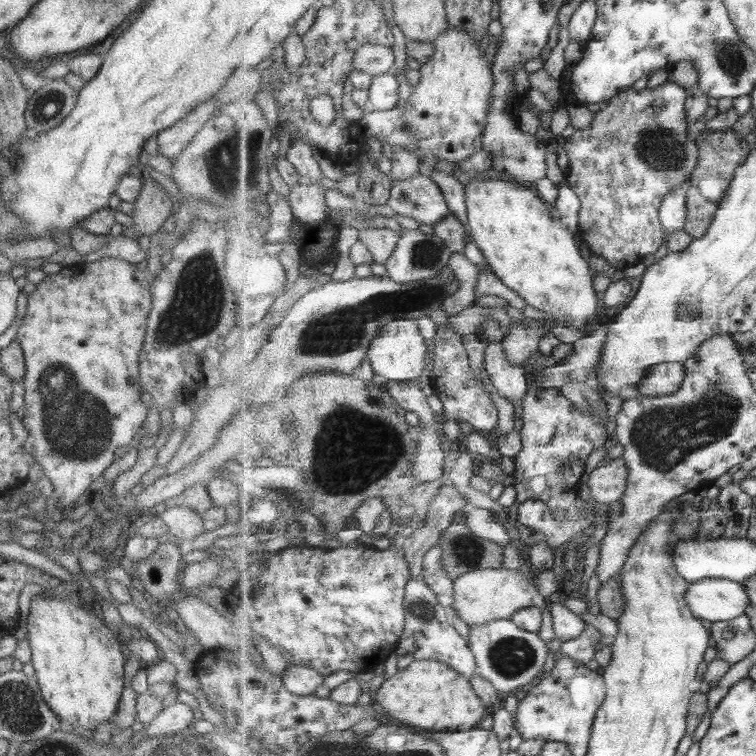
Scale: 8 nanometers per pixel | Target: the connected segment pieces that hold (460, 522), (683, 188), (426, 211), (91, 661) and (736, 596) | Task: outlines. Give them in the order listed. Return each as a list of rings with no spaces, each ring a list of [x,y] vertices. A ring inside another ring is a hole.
[[[463,510],[458,513],[439,542],[445,568],[453,580],[474,570],[503,566],[504,548],[499,543],[473,534],[465,514]]]
[[[687,182],[678,186],[677,189],[671,190],[669,194],[666,194],[662,202],[660,217],[663,226],[669,233],[681,230],[686,225],[689,212],[687,196],[689,186],[690,183]]]
[[[417,174],[413,178],[408,178],[407,180],[393,179],[389,175],[391,180],[390,197],[387,201],[388,206],[397,214],[402,214],[405,216],[410,216],[417,220],[417,222],[423,224],[429,224],[435,226],[437,222],[442,221],[447,215],[451,214],[450,206],[447,204],[446,195],[443,194],[441,188],[433,177],[423,176],[423,174]]]
[[[33,595],[28,597],[29,613],[25,618],[26,641],[28,642],[34,677],[38,682],[45,704],[57,718],[77,728],[80,734],[92,732],[97,725],[113,718],[123,684],[124,662],[119,639],[105,627],[95,614],[83,608],[81,602],[52,596]]]
[[[704,578],[690,583],[686,603],[694,615],[711,623],[730,621],[746,614],[749,595],[744,583],[724,578]]]

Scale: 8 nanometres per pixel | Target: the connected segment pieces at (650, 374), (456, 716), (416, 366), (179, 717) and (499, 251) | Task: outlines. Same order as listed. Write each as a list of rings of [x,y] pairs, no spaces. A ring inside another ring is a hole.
[[[662,362],[647,371],[646,377],[638,382],[636,389],[642,396],[653,398],[668,396],[681,390],[685,377],[684,363]]]
[[[438,660],[413,661],[407,668],[398,670],[385,680],[374,697],[386,716],[388,714],[406,726],[423,728],[428,732],[473,730],[487,712],[486,703],[475,692],[470,679]]]
[[[400,319],[383,326],[382,333],[372,343],[368,357],[373,368],[373,373],[385,377],[389,381],[408,381],[419,378],[425,373],[425,360],[428,351],[427,340],[419,330],[415,320]]]
[[[176,700],[171,705],[163,707],[161,712],[151,722],[148,722],[147,726],[144,726],[145,738],[177,733],[193,720],[194,711],[187,703]]]
[[[491,174],[479,175],[473,178],[465,180],[466,185],[466,203],[468,206],[468,219],[470,226],[470,233],[472,234],[473,240],[477,243],[487,264],[491,266],[493,273],[503,282],[503,285],[509,289],[509,291],[515,291],[519,296],[521,296],[529,306],[542,310],[543,313],[547,314],[549,318],[555,319],[557,326],[561,327],[571,327],[573,329],[578,329],[583,332],[583,335],[588,335],[595,329],[597,324],[593,321],[595,316],[599,314],[601,309],[599,303],[601,301],[601,294],[595,293],[595,288],[593,288],[593,277],[594,274],[590,268],[590,262],[587,262],[581,254],[581,250],[577,247],[577,241],[575,240],[575,234],[571,232],[573,226],[567,226],[561,219],[555,219],[551,216],[550,205],[547,204],[539,194],[531,192],[528,190],[525,184],[516,183],[515,181],[502,180],[496,178]]]

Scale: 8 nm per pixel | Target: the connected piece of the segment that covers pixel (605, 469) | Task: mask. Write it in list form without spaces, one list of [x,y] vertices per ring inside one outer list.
[[[623,456],[601,460],[589,477],[591,499],[606,505],[621,501],[626,493],[629,477],[630,466]]]

